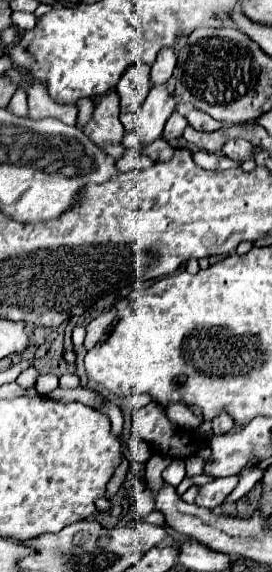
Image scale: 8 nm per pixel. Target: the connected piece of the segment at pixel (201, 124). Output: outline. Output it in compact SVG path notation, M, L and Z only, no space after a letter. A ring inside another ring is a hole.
M195 109L187 115L187 121L189 121L189 125L191 125L193 129L197 129L197 131L215 131L215 129L221 129L221 127L223 127L221 121L211 119L207 113L195 111Z

